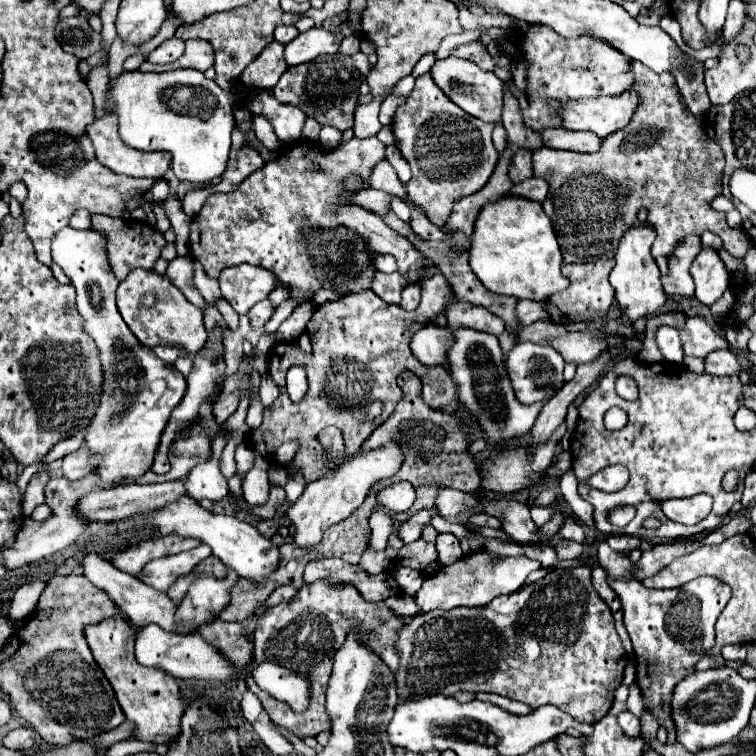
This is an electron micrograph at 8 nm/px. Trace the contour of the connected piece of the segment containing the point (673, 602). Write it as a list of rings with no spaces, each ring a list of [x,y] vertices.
[[[710,576],[694,578],[694,580],[686,582],[682,588],[670,588],[670,590],[652,590],[652,588],[646,588],[638,580],[628,580],[628,582],[610,580],[610,586],[616,590],[616,594],[622,600],[624,626],[630,634],[630,640],[634,644],[634,654],[638,660],[636,684],[640,686],[644,708],[650,708],[650,712],[654,712],[660,726],[664,726],[668,730],[668,744],[674,744],[676,728],[674,728],[672,706],[670,706],[674,684],[678,684],[678,680],[684,680],[688,674],[694,674],[696,664],[714,646],[715,624],[720,612],[724,610],[724,604],[730,600],[730,586],[720,582],[718,578],[710,578]]]

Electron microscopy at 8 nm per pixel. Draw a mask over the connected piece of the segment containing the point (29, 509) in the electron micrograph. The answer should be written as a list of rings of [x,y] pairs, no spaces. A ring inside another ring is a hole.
[[[38,472],[26,486],[26,492],[24,492],[24,500],[22,500],[22,508],[24,508],[24,514],[30,516],[34,512],[34,508],[38,508],[40,504],[46,502],[44,498],[44,486],[48,482],[48,472]]]

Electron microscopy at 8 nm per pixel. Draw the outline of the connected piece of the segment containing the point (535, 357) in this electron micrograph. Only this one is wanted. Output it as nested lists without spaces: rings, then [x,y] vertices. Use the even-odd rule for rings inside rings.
[[[518,342],[508,354],[506,368],[512,380],[516,398],[526,406],[550,400],[564,386],[564,376],[562,376],[564,360],[554,348],[548,348],[548,346],[538,346],[532,342]]]

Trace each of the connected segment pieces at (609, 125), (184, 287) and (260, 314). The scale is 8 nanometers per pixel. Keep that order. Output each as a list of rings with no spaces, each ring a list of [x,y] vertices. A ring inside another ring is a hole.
[[[624,92],[622,96],[600,96],[594,100],[570,100],[570,104],[550,102],[556,108],[562,128],[566,130],[590,130],[600,138],[624,128],[638,104],[636,92]]]
[[[178,256],[178,258],[174,258],[174,260],[168,264],[168,270],[166,270],[166,276],[178,286],[178,290],[180,290],[192,304],[196,304],[198,308],[204,308],[206,302],[204,302],[202,294],[198,292],[198,288],[194,288],[192,274],[194,274],[194,268],[192,268],[192,262],[188,260],[188,256]]]
[[[266,298],[266,300],[262,300],[262,302],[258,302],[256,306],[252,306],[252,310],[248,312],[252,326],[254,326],[254,328],[264,326],[264,324],[270,320],[272,312],[274,312],[274,306],[270,304],[270,300],[268,300],[268,298]]]

